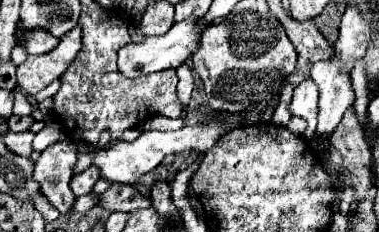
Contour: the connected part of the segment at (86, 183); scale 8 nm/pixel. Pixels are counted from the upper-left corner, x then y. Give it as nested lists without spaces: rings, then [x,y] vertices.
[[[91,165],[89,169],[85,169],[83,173],[75,175],[71,179],[71,189],[75,193],[75,197],[81,197],[81,195],[87,195],[93,191],[93,185],[97,183],[99,179],[99,169],[95,165]]]

